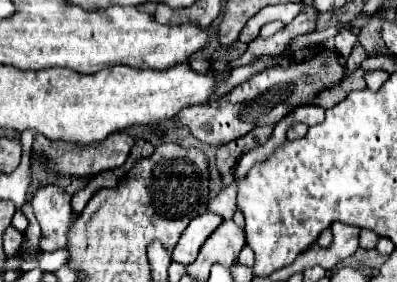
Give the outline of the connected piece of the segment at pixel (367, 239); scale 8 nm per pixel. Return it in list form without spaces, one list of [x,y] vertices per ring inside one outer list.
[[[361,230],[361,236],[359,236],[359,246],[361,248],[375,248],[379,242],[379,236],[373,232],[373,230]]]

